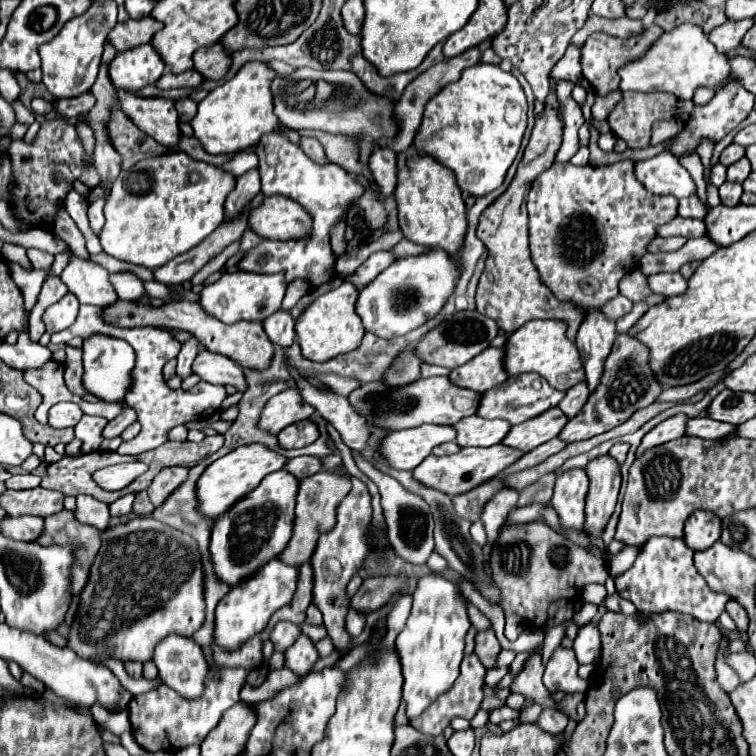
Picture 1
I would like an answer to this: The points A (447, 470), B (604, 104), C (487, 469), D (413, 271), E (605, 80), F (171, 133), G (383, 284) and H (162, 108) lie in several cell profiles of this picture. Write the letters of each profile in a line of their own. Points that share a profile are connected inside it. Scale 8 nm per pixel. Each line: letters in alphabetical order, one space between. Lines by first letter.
A C
B
D G
E
F H

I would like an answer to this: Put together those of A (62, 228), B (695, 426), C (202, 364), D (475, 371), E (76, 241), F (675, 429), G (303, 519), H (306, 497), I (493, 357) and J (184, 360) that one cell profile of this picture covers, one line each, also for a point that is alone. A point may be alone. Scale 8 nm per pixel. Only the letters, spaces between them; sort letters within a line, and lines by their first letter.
A E
B
C
D I
F
G H
J

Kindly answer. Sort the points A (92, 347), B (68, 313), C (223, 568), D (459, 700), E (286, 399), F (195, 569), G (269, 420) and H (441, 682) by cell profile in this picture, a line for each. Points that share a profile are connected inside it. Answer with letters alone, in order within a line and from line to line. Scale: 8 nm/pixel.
A
B
C
D
E G
F
H

